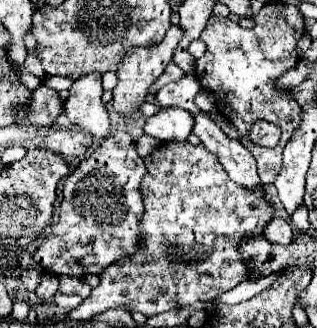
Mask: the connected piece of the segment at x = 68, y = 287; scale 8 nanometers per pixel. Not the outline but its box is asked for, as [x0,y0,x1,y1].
[59,275,91,299]

